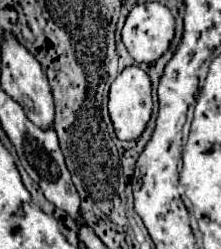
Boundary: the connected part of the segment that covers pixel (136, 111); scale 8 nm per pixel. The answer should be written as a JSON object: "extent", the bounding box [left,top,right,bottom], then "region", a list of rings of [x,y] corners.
{"extent":[108,66,152,140],"region":[[[128,66],[110,86],[108,112],[120,140],[142,136],[152,116],[152,84],[140,66]]]}

